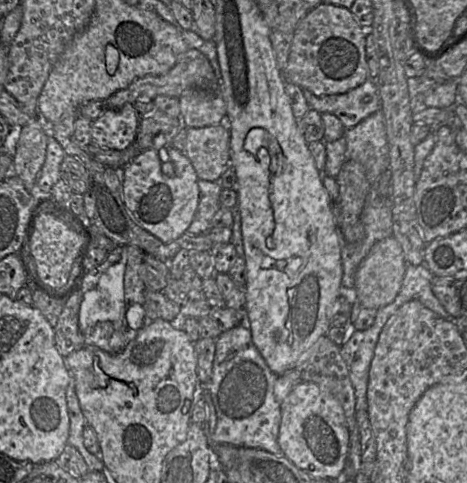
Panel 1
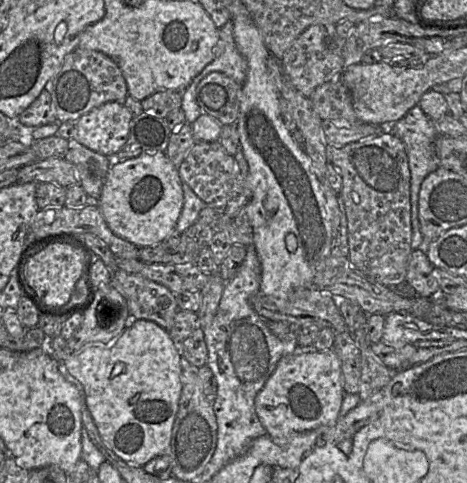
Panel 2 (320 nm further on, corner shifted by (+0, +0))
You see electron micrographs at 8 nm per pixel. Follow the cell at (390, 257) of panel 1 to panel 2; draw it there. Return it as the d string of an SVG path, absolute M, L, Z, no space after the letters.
M301 348L282 357L264 386L257 393L256 414L272 441L285 447L299 433L320 426L333 426L339 419L344 399L341 361L333 349L317 351Z

